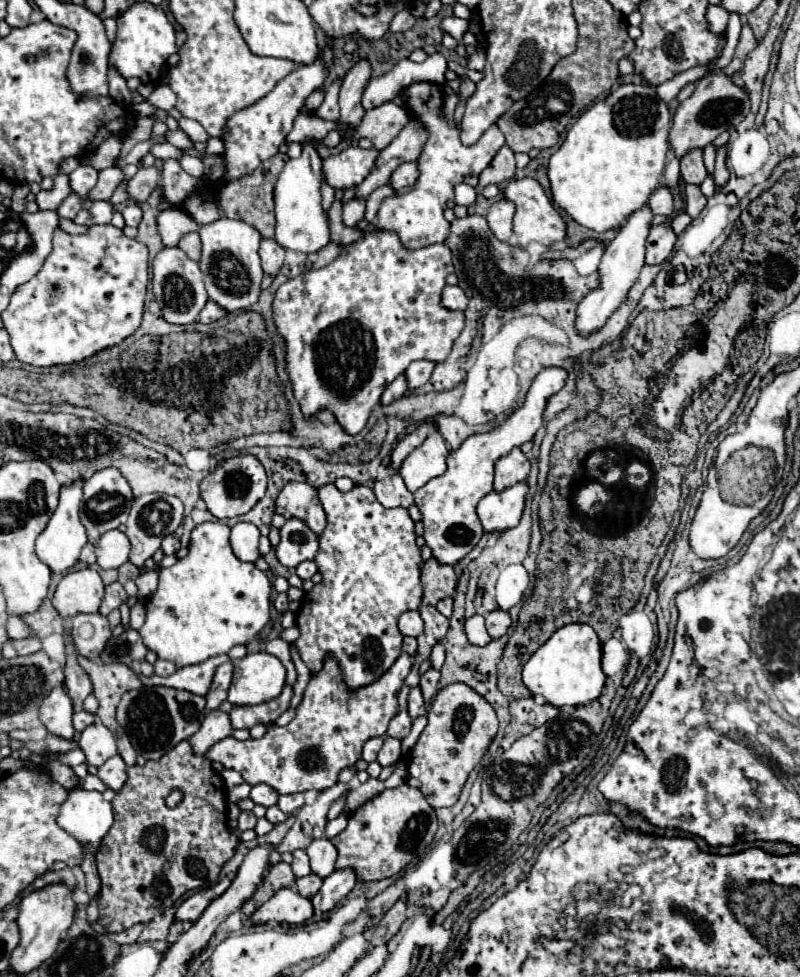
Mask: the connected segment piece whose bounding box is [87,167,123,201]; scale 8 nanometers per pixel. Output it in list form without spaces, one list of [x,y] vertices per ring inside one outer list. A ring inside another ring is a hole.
[[[109,167],[99,171],[99,181],[97,185],[89,191],[87,199],[89,201],[99,201],[99,199],[109,199],[113,195],[113,191],[117,189],[117,185],[123,179],[123,171],[119,167]]]

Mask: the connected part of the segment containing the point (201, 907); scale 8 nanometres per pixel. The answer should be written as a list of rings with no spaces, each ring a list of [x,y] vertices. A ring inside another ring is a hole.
[[[223,877],[223,879],[219,879],[215,885],[193,893],[191,897],[187,897],[187,899],[181,903],[181,907],[177,909],[175,917],[177,917],[179,921],[191,921],[191,923],[197,921],[197,919],[201,917],[201,913],[207,909],[207,905],[209,905],[213,899],[217,899],[219,895],[223,895],[229,885],[231,885],[231,879],[229,879],[229,877]]]

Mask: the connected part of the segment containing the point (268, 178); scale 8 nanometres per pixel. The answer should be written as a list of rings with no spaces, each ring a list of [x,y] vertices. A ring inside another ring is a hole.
[[[277,153],[271,159],[263,161],[251,175],[239,177],[235,181],[227,181],[225,185],[219,187],[217,191],[217,209],[223,217],[229,219],[241,219],[255,227],[263,237],[273,237],[275,233],[275,211],[273,211],[273,187],[279,171],[283,169],[283,163],[287,163],[285,153]]]

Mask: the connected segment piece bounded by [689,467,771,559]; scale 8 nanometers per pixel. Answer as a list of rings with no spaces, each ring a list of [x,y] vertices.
[[[717,467],[709,469],[709,479],[707,479],[707,489],[703,491],[701,503],[697,507],[693,525],[691,525],[691,549],[701,557],[701,559],[719,559],[725,557],[741,539],[741,535],[745,533],[747,525],[751,523],[751,519],[755,519],[771,501],[771,493],[763,499],[759,499],[753,505],[747,507],[739,507],[739,505],[731,505],[727,501],[723,501],[723,497],[719,495],[719,483],[717,483]]]

